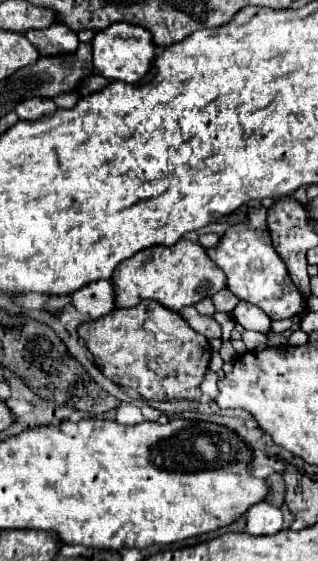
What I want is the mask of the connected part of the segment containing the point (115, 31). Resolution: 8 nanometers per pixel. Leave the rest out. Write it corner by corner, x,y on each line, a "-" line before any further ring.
128,22
112,24
96,32
92,40
94,74
100,74
108,80
122,80
122,82
136,84
140,82
140,78
148,74
148,68
152,68
154,48
156,46
152,46
152,34
148,34
148,30
144,30
142,26
132,26

